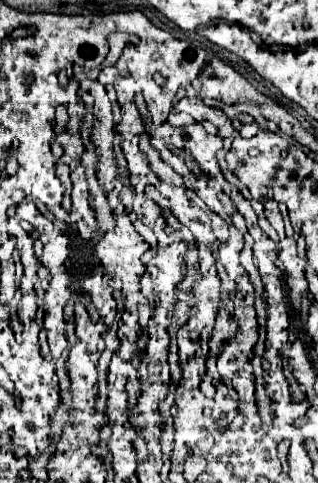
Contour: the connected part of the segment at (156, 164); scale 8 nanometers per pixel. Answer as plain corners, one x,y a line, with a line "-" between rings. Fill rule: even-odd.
146,133
140,135
139,147
149,158
150,169
160,179
167,179
177,186
183,185
183,178
161,159
159,151
150,144
150,138

